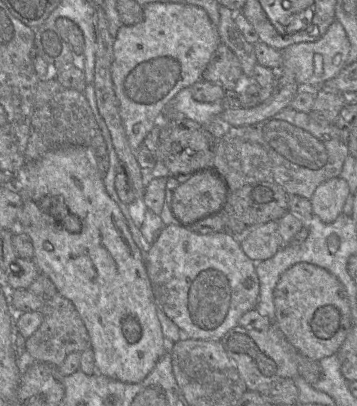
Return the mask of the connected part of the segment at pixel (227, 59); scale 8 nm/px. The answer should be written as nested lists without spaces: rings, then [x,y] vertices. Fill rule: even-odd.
[[[220,43],[202,73],[202,79],[233,90],[242,83],[242,68],[239,59],[224,43]]]

